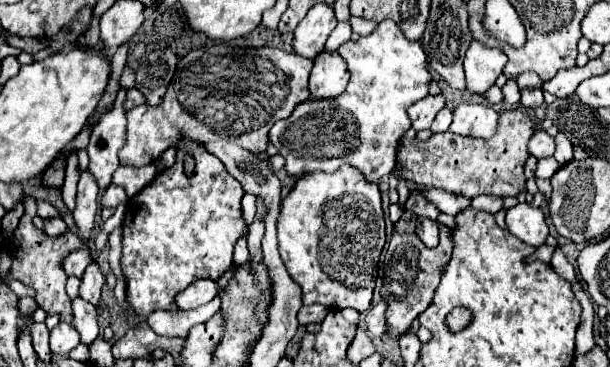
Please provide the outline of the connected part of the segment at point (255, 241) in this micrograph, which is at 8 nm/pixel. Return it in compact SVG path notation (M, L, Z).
M257 219L251 227L249 227L249 235L247 235L247 243L249 243L249 251L251 251L251 263L261 263L263 255L261 255L261 239L263 239L263 221Z

